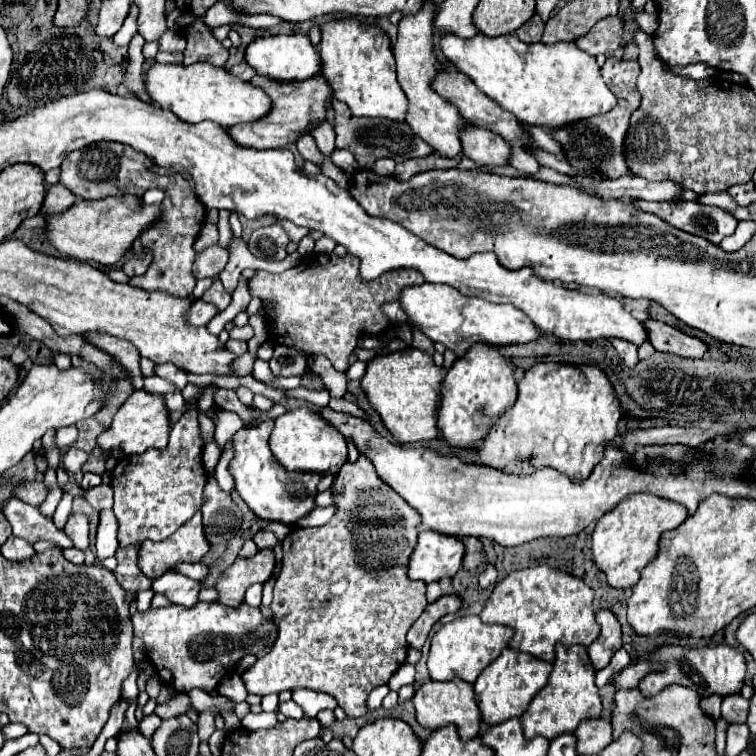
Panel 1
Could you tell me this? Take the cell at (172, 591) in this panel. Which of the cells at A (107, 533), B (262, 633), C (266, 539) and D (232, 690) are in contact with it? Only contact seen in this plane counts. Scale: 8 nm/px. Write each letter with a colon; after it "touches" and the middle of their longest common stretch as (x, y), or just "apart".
A: apart
B: touches (185, 605)
C: apart
D: apart

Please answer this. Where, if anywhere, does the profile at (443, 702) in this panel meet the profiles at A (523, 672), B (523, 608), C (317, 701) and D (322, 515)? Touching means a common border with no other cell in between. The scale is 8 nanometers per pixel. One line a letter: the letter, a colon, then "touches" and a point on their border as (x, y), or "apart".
A: touches (476, 702)
B: apart
C: apart
D: apart

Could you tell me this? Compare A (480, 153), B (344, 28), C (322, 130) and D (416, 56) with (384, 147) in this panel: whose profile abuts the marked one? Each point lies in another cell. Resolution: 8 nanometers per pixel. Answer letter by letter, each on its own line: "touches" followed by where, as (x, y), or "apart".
A: apart
B: touches (367, 116)
C: touches (335, 137)
D: touches (419, 137)

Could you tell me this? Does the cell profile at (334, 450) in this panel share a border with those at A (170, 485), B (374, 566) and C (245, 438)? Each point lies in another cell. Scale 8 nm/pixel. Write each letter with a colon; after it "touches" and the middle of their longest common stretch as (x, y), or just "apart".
A: apart
B: touches (340, 467)
C: touches (279, 461)

